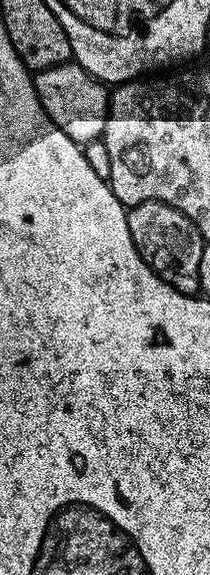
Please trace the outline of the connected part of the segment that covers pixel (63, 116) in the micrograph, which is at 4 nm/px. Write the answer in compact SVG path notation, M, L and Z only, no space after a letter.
M77 62L57 64L35 71L32 79L40 102L50 115L50 121L60 126L60 130L64 130L68 138L72 138L80 146L85 146L105 133L106 113L110 107L107 85L89 76Z

